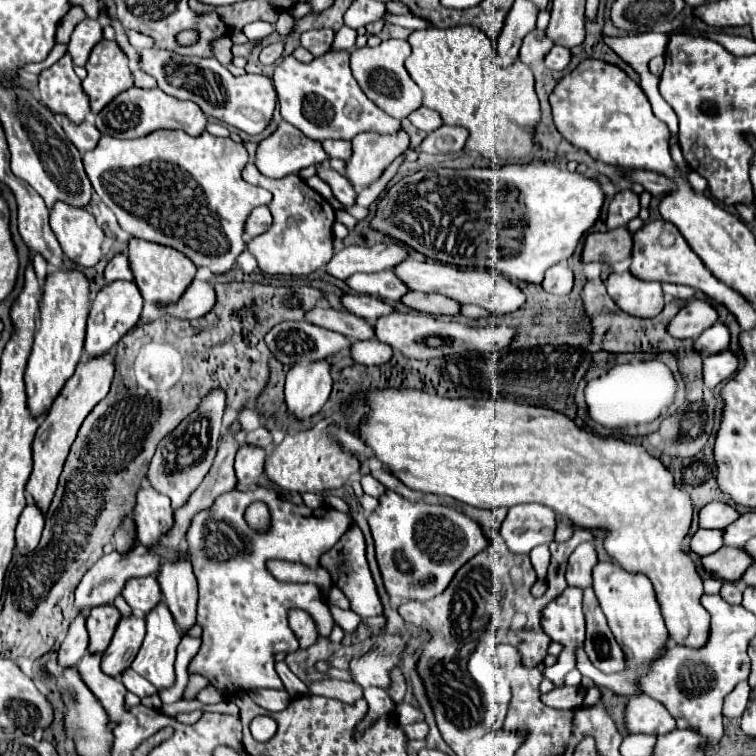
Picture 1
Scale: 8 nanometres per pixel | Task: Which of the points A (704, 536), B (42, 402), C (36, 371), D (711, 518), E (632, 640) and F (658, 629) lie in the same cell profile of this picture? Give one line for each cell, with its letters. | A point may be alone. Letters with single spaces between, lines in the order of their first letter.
A
B C
D
E F

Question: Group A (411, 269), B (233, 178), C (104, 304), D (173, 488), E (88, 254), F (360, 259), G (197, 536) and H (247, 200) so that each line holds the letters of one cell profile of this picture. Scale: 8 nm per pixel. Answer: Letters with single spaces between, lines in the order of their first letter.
A
B H
C
D
E
F
G

